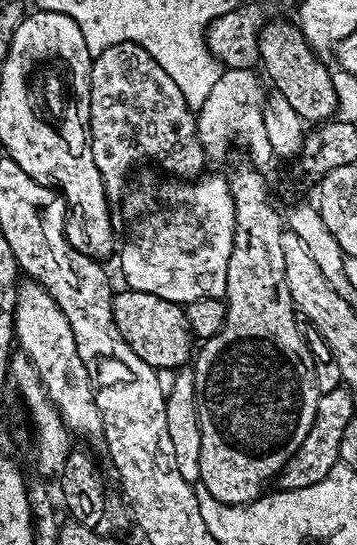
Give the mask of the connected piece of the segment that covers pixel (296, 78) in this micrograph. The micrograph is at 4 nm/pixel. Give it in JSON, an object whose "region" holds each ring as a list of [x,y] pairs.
{"region":[[[268,20],[259,33],[259,59],[265,77],[267,72],[266,80],[271,80],[274,90],[285,95],[293,111],[297,111],[297,115],[301,115],[304,122],[324,123],[332,120],[338,107],[331,79],[332,70],[326,69],[319,62],[320,54],[311,48],[298,24],[291,22],[290,25],[287,21],[275,20]]]}

